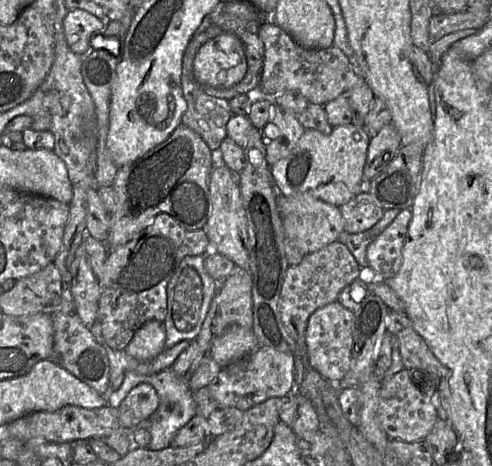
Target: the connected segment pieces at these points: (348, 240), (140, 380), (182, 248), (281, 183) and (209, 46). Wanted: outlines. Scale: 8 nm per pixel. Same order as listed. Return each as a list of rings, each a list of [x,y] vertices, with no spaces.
[[[399,209],[384,210],[382,218],[370,229],[357,234],[343,231],[338,241],[349,249],[361,267],[368,266],[366,257],[368,246],[393,222],[399,212]]]
[[[171,367],[155,374],[139,374],[134,371],[128,371],[124,374],[122,385],[117,390],[111,392],[108,406],[117,409],[127,394],[140,384],[150,385],[159,398],[157,409],[147,418],[151,436],[147,447],[151,450],[160,450],[169,447],[173,445],[172,441],[177,431],[196,415],[195,403],[191,398],[193,391],[190,390],[187,379],[178,376]]]
[[[159,213],[125,244],[109,249],[101,277],[98,279],[100,296],[96,320],[100,322],[103,338],[111,348],[124,350],[135,332],[148,321],[164,322],[167,313],[167,285],[169,280],[184,257],[204,255],[208,242],[209,239],[205,231],[201,229],[185,230],[169,214]]]
[[[353,123],[333,127],[328,135],[305,129],[290,154],[271,167],[273,181],[284,196],[307,193],[341,207],[364,187],[363,171],[370,140],[366,129]]]
[[[223,33],[203,44],[194,60],[194,75],[199,83],[229,88],[246,75],[248,64],[241,40],[233,33]]]

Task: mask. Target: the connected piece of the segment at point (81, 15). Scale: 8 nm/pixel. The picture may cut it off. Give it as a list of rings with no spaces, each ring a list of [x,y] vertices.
[[[69,10],[63,20],[63,31],[70,50],[79,55],[87,54],[91,38],[105,28],[106,20],[85,10]]]

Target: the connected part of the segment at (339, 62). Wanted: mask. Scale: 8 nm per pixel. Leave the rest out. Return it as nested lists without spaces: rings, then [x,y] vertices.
[[[265,17],[259,36],[265,54],[258,92],[263,98],[276,98],[286,91],[300,92],[312,104],[325,105],[346,94],[359,76],[359,70],[346,54],[334,46],[327,49],[306,49],[283,30],[272,17]]]

